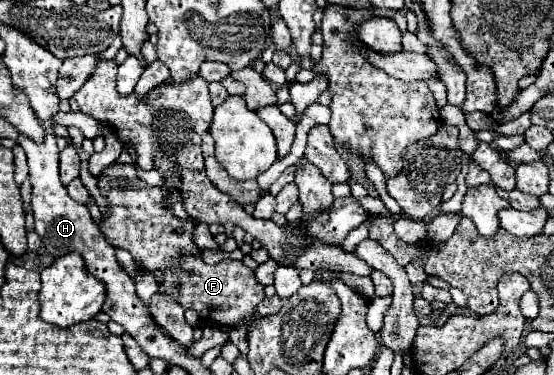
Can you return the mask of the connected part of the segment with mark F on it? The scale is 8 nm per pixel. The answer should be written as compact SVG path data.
M114 162L108 168L104 168L98 176L98 190L106 198L106 206L108 206L108 214L104 214L102 220L98 222L98 228L104 234L104 238L114 248L122 248L130 252L132 258L140 262L142 268L156 278L158 292L170 294L184 310L194 310L202 322L214 322L218 326L232 328L242 320L252 318L258 304L264 300L264 284L260 284L254 272L248 272L248 266L244 266L242 262L224 258L218 264L206 264L202 260L202 250L192 240L194 224L190 220L180 220L174 214L170 214L170 210L164 208L166 190L146 184L136 176L136 172L138 172L136 164Z

